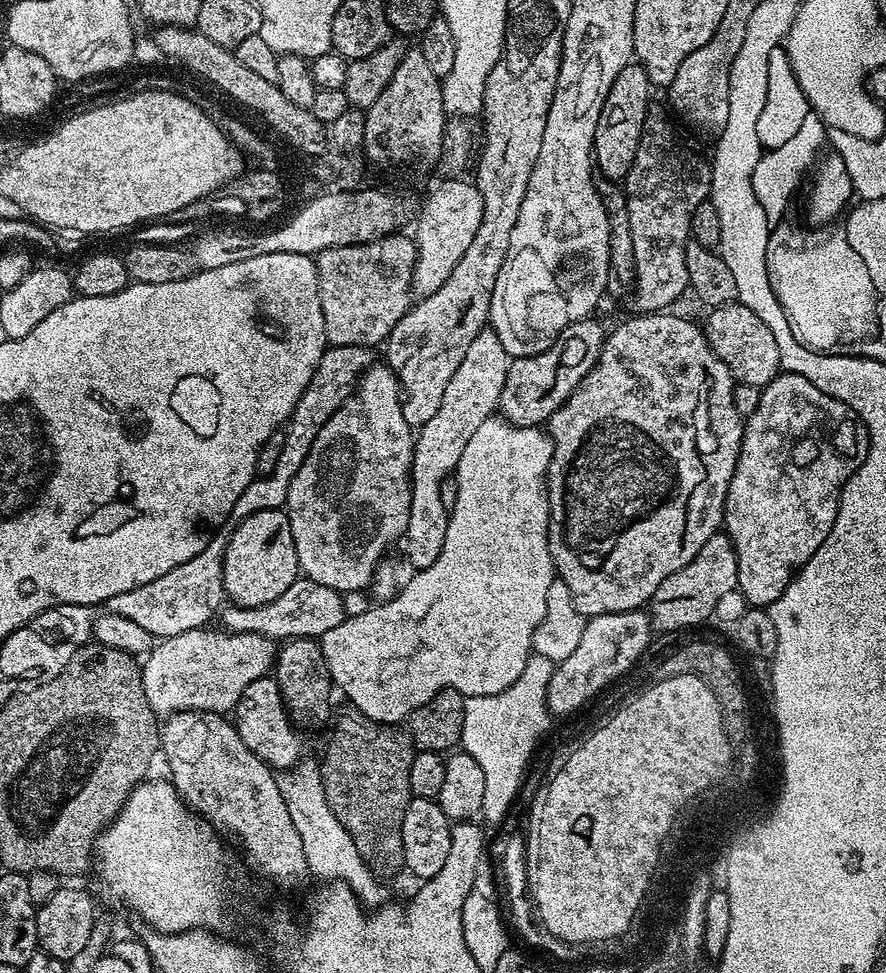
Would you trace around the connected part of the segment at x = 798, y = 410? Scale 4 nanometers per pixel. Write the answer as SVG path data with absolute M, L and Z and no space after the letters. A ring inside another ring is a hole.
M781 371L780 375L774 377L766 387L760 390L758 410L754 410L754 414L750 414L744 422L742 446L738 454L738 462L734 466L734 478L730 478L730 490L726 494L722 525L723 531L727 532L728 537L732 540L732 547L736 549L736 561L738 562L736 587L739 595L742 594L749 600L747 603L751 607L767 609L769 604L773 604L782 594L782 590L786 590L788 583L796 577L801 566L810 562L814 550L818 550L818 546L822 546L822 542L826 542L826 538L834 526L840 490L858 470L858 466L864 464L867 453L868 431L860 421L860 417L854 414L854 410L850 410L850 406L838 402L838 398L830 398L830 394L818 390L818 386L814 386L814 382L810 382L805 376L799 376L797 372Z

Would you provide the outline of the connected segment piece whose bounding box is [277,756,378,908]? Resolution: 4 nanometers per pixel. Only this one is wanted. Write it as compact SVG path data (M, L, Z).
M310 756L303 757L295 768L281 771L277 775L277 784L288 806L290 818L302 839L309 873L322 878L321 880L345 883L362 904L370 908L375 907L378 901L374 896L373 874L359 854L349 831L330 810L321 782L319 761Z

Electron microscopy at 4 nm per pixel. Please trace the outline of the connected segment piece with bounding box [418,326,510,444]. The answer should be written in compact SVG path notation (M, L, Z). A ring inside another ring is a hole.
M491 326L484 327L470 342L466 355L458 370L454 370L450 383L446 385L446 394L442 394L442 406L434 413L434 418L420 427L424 433L424 444L464 444L464 436L468 432L478 430L482 422L486 422L499 409L502 390L506 386L506 374L510 358L498 342L498 334Z

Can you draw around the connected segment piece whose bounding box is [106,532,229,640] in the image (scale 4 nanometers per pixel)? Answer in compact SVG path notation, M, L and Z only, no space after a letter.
M222 533L213 535L202 553L190 558L189 562L174 567L169 573L152 582L146 582L135 590L110 598L106 605L107 611L132 620L160 640L209 625L212 616L216 610L218 612L221 609L225 599L224 556L229 535Z

